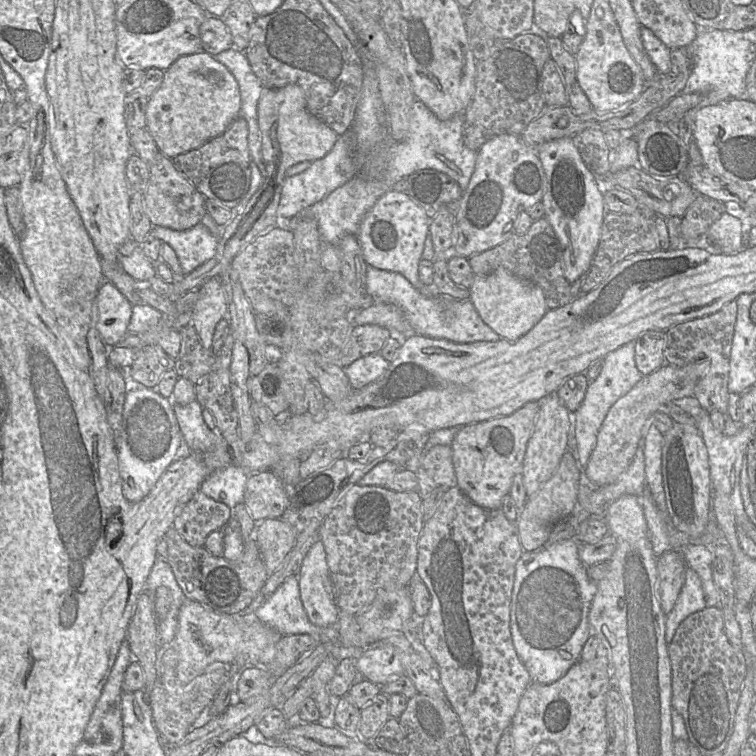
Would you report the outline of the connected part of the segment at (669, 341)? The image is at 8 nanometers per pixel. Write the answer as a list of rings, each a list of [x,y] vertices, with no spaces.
[[[731,301],[714,314],[677,324],[666,331],[666,363],[683,367],[705,357],[710,360],[708,370],[698,380],[694,390],[694,397],[707,412],[719,411],[723,415],[727,414],[730,356],[736,317],[737,304],[736,301]]]

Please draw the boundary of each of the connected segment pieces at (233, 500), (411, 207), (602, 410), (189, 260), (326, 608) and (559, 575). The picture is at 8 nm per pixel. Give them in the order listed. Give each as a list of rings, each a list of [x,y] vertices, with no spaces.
[[[229,465],[210,474],[199,490],[217,502],[233,509],[244,501],[244,493],[250,474],[237,465]]]
[[[389,190],[378,199],[364,216],[358,232],[364,259],[368,266],[397,272],[405,276],[423,295],[439,298],[436,287],[425,285],[419,278],[418,268],[422,260],[424,243],[429,233],[431,219],[407,193]]]
[[[635,341],[628,342],[603,358],[599,376],[589,382],[585,397],[579,408],[573,413],[576,437],[576,460],[584,471],[593,452],[600,427],[612,405],[627,394],[643,377],[635,363]]]
[[[201,223],[183,231],[154,226],[150,234],[174,250],[184,275],[190,274],[214,257],[219,240]]]
[[[320,538],[306,554],[297,577],[301,601],[311,623],[323,628],[337,623],[340,611],[334,600],[326,552]]]
[[[570,539],[555,543],[553,545],[545,545],[543,548],[534,552],[523,552],[522,556],[516,563],[511,600],[510,626],[514,647],[519,658],[531,676],[531,683],[549,685],[564,677],[572,666],[582,660],[581,653],[584,645],[589,637],[594,634],[594,627],[590,623],[589,614],[597,592],[597,583],[590,580],[587,573],[588,567],[584,565],[579,557],[580,544],[584,543],[579,543],[577,540]]]

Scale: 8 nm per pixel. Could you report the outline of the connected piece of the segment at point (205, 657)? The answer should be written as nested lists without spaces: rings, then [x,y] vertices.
[[[185,599],[178,615],[178,629],[171,643],[179,655],[177,677],[183,683],[189,683],[205,672],[215,662],[237,667],[266,668],[276,655],[276,645],[282,635],[262,623],[255,613],[220,614],[202,604]]]

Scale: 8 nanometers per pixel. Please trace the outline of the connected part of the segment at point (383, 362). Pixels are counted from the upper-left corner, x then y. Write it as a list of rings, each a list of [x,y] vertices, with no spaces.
[[[371,353],[355,360],[346,367],[345,373],[354,389],[361,389],[381,377],[389,362],[380,353]]]

